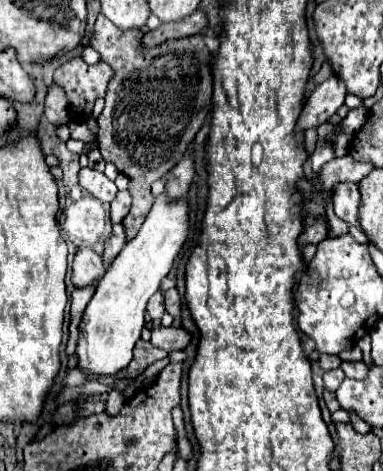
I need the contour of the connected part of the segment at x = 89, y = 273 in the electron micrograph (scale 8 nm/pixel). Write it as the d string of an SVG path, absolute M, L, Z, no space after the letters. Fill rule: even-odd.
M79 247L73 259L73 275L71 281L75 287L87 287L93 281L97 281L103 275L105 267L101 263L101 257L89 249L89 247Z

